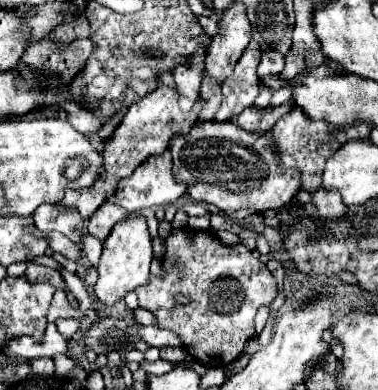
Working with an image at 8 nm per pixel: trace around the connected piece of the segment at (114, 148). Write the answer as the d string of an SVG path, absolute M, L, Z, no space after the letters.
M165 84L161 86L161 92L153 90L153 94L147 94L145 98L141 98L139 102L129 106L121 124L115 128L113 136L107 140L107 144L101 152L103 154L101 178L89 188L67 190L61 204L75 206L83 218L91 218L93 212L103 204L103 200L115 192L121 178L131 176L135 172L135 168L139 164L143 164L149 156L163 154L173 134L187 134L189 132L189 128L197 122L197 114L201 110L201 106L203 106L203 98L199 96L195 106L189 112L183 112L179 108L179 90L175 86L165 86Z

